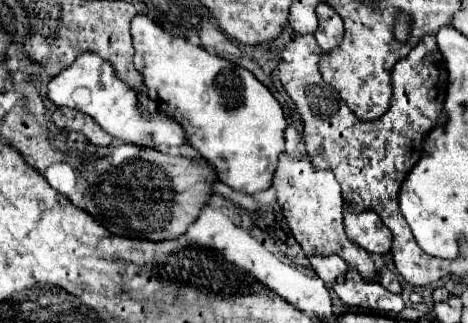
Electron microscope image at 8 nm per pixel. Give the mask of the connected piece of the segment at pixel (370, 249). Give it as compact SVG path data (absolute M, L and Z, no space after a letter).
M343 207L343 215L345 215L345 233L349 241L363 247L367 253L375 255L385 255L391 251L393 235L381 223L377 213L373 211L353 213L349 211L349 207Z

